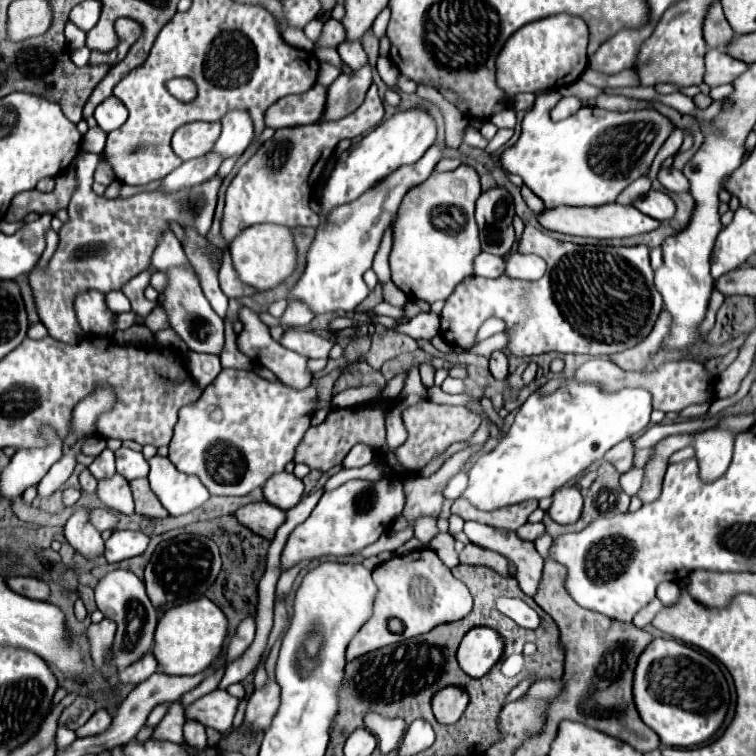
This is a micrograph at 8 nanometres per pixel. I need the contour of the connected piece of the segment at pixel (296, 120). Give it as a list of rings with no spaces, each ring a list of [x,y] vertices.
[[[315,84],[309,92],[285,96],[283,100],[277,100],[267,110],[265,124],[271,128],[283,128],[283,126],[299,126],[299,124],[311,124],[319,122],[327,104],[327,88],[323,84]]]

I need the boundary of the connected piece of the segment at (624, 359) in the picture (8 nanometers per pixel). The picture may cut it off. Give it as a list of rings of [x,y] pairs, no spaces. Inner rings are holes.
[[[661,314],[653,332],[635,348],[627,350],[627,352],[619,352],[619,354],[613,354],[611,360],[621,366],[623,370],[643,370],[645,364],[649,362],[649,358],[659,350],[659,344],[663,340],[663,336],[667,334],[667,328],[671,324],[671,316],[667,314]]]

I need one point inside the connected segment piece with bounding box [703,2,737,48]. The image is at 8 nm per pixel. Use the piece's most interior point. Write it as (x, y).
(717, 32)

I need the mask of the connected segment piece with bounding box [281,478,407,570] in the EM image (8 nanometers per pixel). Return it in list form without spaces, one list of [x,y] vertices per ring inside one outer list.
[[[381,478],[377,482],[349,480],[335,490],[327,490],[311,516],[289,534],[281,554],[283,570],[291,568],[303,558],[347,556],[373,544],[383,532],[391,528],[393,520],[403,512],[405,498],[407,496],[403,484],[391,478]]]

